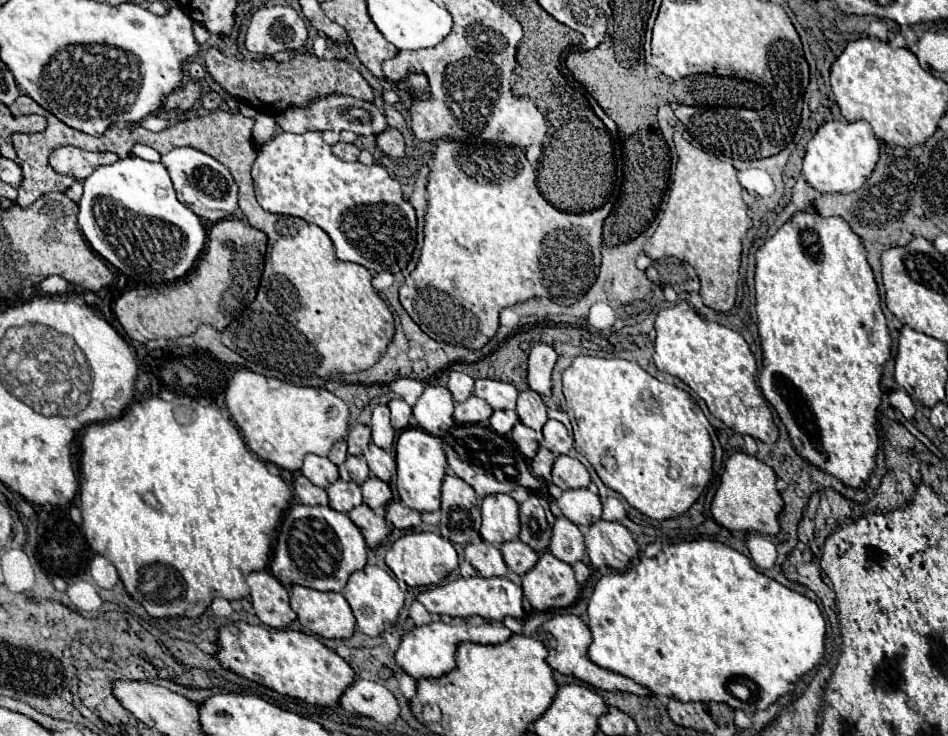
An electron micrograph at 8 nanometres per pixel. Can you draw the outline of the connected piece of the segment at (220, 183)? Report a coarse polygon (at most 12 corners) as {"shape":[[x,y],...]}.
{"shape":[[193,147],[161,157],[179,201],[237,209],[229,169]]}

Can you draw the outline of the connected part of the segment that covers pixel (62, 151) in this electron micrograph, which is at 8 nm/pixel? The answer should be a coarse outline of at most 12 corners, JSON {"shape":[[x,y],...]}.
{"shape":[[73,145],[51,151],[49,163],[61,175],[83,183],[115,153],[89,153]]}

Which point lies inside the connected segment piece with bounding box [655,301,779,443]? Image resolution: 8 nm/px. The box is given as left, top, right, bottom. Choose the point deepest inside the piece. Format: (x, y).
(716, 362)

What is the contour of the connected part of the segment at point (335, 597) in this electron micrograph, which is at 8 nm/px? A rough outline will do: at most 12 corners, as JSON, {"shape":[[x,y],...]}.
{"shape":[[293,585],[291,609],[319,637],[347,639],[353,611],[341,593]]}

